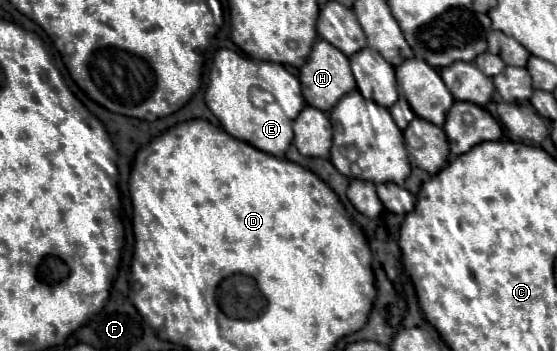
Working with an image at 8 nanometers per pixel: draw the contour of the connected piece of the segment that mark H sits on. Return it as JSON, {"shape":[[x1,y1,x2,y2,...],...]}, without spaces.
{"shape":[[318,40,314,44,308,62,300,68,300,84,302,84,302,94,304,94,306,104,316,106,322,112,330,112,342,96,346,96,348,92,356,88,356,80,352,78,348,58,326,40]]}

